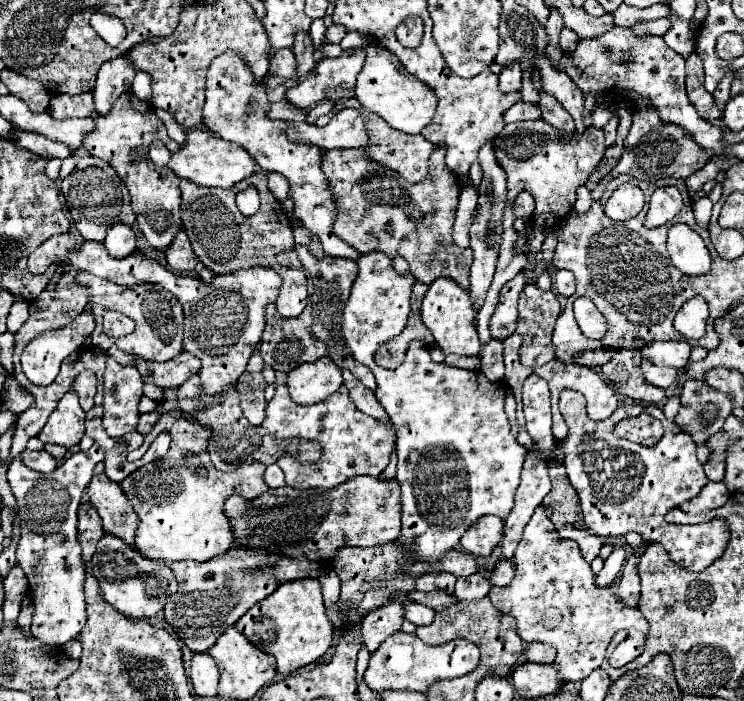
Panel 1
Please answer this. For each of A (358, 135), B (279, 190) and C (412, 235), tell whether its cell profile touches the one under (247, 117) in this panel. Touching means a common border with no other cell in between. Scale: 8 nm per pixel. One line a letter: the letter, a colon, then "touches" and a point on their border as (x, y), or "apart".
A: touches (300, 140)
B: touches (285, 178)
C: touches (336, 211)

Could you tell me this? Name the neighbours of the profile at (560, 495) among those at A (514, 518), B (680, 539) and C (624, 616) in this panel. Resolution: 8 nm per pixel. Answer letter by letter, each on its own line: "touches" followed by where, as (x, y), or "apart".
A: touches (550, 481)
B: touches (575, 489)
C: touches (547, 516)

